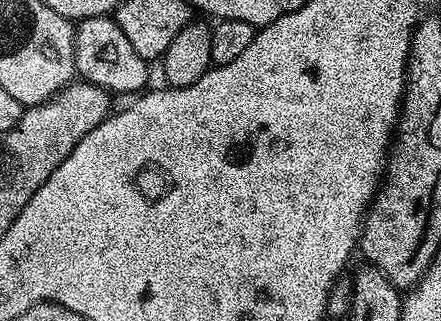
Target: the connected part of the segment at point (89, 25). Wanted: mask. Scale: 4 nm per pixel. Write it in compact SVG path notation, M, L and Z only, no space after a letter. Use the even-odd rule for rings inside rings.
M112 16L88 17L76 22L73 38L75 39L76 76L80 80L103 87L111 95L117 93L137 95L150 84L148 83L150 62L143 60L139 51L131 47L127 35L123 35L123 31Z

